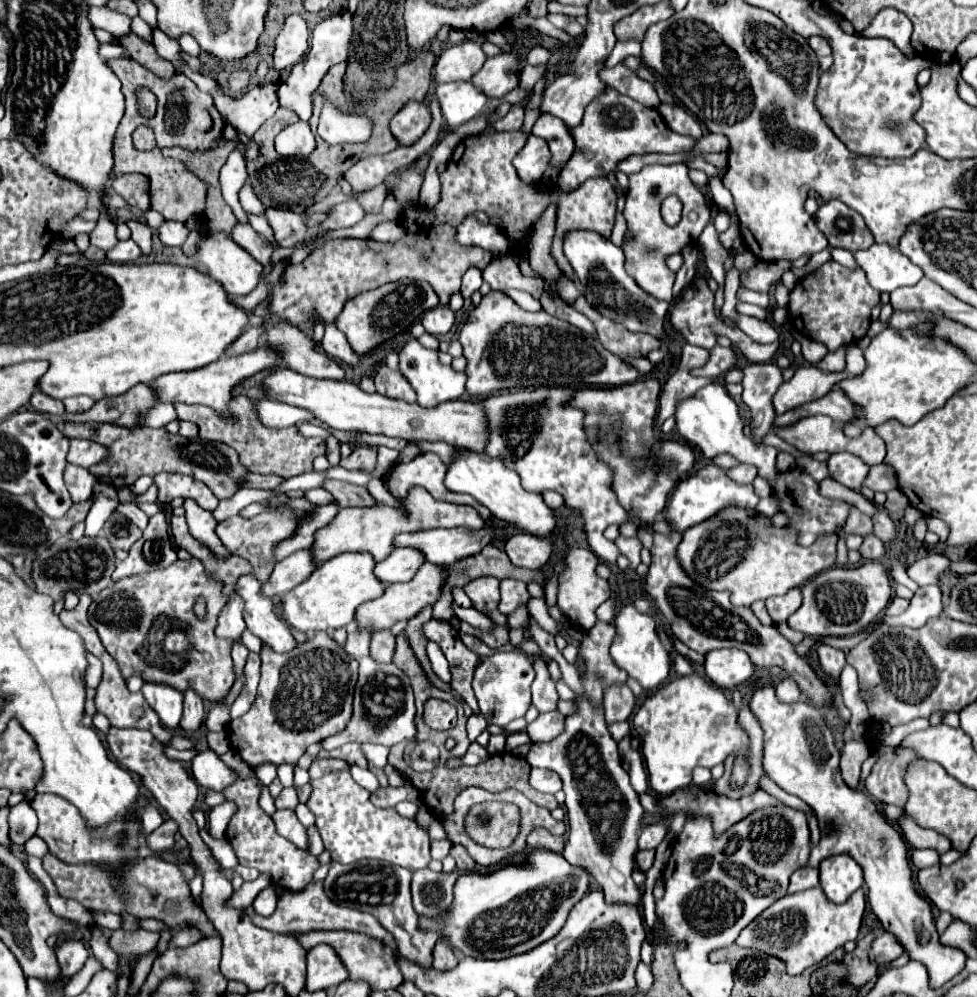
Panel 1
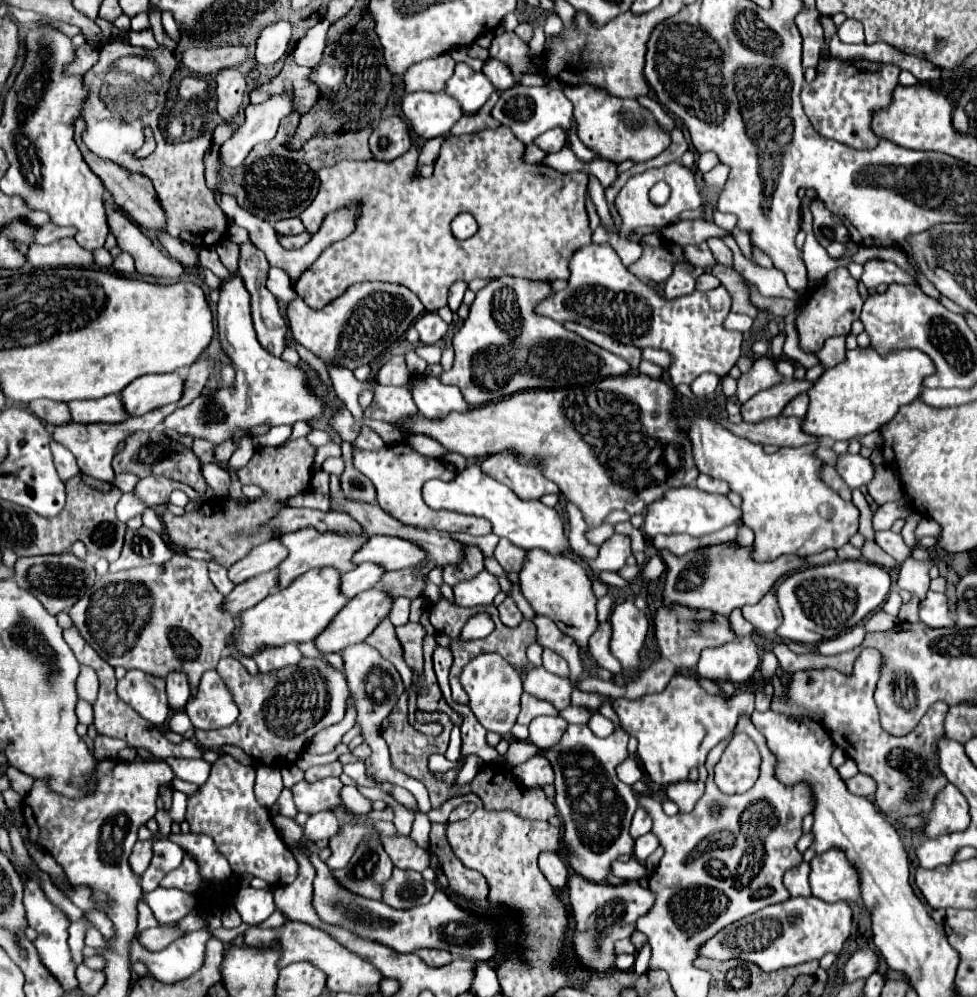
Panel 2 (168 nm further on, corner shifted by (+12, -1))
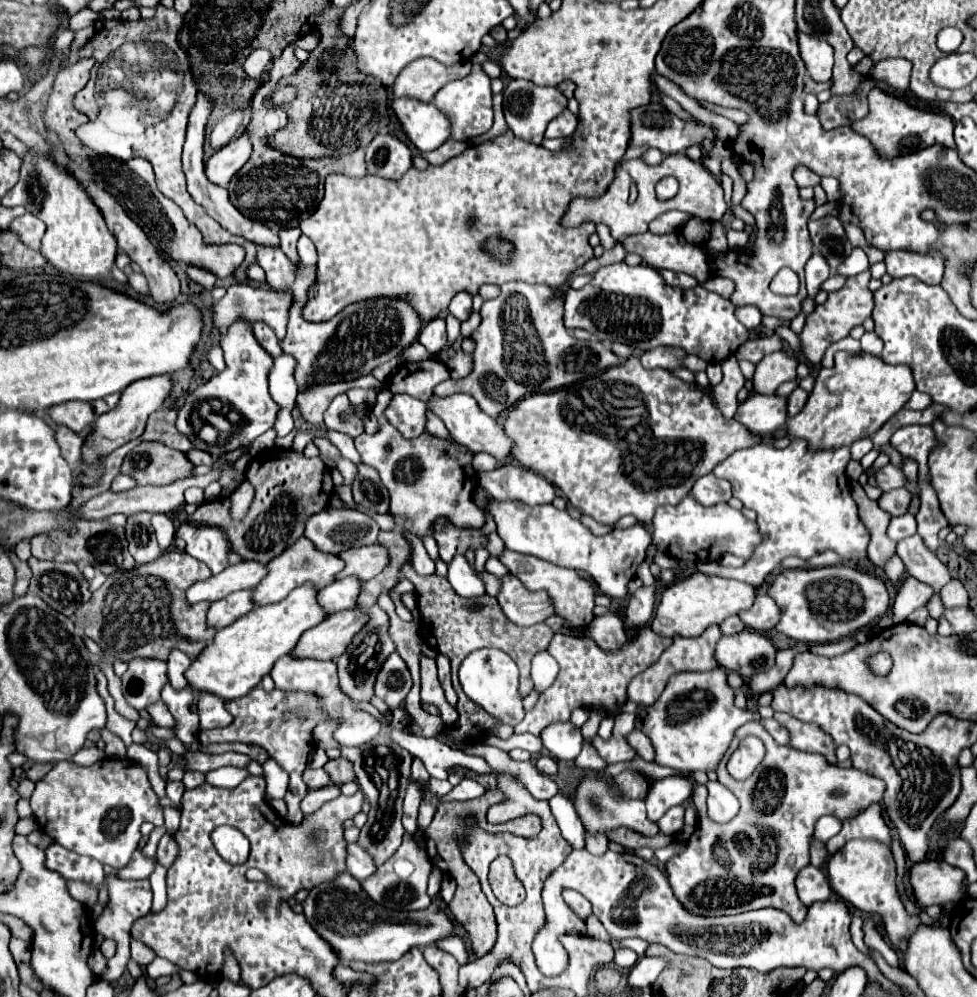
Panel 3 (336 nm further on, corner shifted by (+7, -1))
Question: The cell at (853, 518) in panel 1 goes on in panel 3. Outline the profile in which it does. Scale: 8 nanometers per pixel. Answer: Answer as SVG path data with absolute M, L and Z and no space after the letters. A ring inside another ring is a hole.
M905 575L903 583L897 589L897 597L893 603L893 623L901 623L907 621L907 617L921 605L925 605L929 601L929 597L933 595L931 586L921 583L919 579Z

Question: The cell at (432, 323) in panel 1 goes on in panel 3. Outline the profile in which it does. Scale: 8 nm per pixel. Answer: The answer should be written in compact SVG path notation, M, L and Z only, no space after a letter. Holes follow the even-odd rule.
M437 317L427 323L423 323L417 341L429 351L429 353L439 353L447 345L447 331L445 331L445 319Z

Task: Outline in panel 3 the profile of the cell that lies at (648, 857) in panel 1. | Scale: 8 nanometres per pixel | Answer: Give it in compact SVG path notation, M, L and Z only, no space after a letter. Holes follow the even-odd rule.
M671 807L659 821L661 835L675 835L683 827L683 807Z

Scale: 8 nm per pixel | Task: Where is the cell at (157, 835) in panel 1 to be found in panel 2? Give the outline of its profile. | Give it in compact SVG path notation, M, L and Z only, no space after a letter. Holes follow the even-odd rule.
M136 841L134 849L132 849L132 855L130 855L130 867L132 871L142 877L142 873L148 869L150 865L150 859L152 859L152 841Z

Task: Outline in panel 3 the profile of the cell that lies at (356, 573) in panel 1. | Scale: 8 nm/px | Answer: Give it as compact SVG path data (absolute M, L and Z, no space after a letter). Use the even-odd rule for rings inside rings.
M305 583L291 591L283 601L255 607L251 613L243 615L235 623L217 631L213 643L191 663L189 667L189 685L199 691L213 691L213 695L221 699L237 699L247 695L251 687L261 683L261 677L267 675L273 663L293 651L301 635L319 625L327 613L317 601L317 587L313 583Z

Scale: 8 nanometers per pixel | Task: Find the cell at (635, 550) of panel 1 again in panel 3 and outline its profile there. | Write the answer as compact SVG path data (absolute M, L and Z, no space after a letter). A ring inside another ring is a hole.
M489 497L483 505L483 511L495 519L497 533L505 541L507 549L583 571L607 597L627 595L627 583L635 577L637 565L645 559L645 551L651 545L651 535L641 523L629 529L615 529L605 537L597 537L581 521L571 518L566 510L555 509L553 505L529 507L521 501L501 501Z

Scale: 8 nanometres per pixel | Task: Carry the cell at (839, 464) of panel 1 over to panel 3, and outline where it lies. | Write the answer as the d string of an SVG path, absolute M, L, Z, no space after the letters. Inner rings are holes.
M885 465L885 467L881 467L881 469L869 467L869 469L865 469L865 475L867 475L867 477L873 475L875 481L877 481L877 487L879 487L881 491L889 491L889 489L895 489L895 487L903 487L903 485L905 485L905 475L903 475L903 471L897 469L897 467L893 467L893 465Z

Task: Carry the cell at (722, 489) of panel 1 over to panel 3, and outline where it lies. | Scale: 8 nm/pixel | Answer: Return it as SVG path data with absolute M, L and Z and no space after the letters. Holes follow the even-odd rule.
M687 495L679 505L657 507L653 517L653 543L659 547L659 551L669 553L675 559L719 559L723 553L749 559L759 541L761 535L757 531L757 523L747 521L741 511L729 507L727 503L705 507Z

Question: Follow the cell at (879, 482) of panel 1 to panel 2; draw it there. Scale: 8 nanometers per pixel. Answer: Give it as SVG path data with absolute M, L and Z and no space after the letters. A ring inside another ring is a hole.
M876 465L876 477L872 479L872 483L868 483L868 493L878 505L898 501L904 495L900 479L896 479L894 471L886 465Z

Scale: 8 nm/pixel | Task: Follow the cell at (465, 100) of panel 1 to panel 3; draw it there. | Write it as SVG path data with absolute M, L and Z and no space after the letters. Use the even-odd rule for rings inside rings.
M413 97L393 99L393 111L397 113L407 137L419 151L433 151L451 137L451 119L433 103L425 103Z

